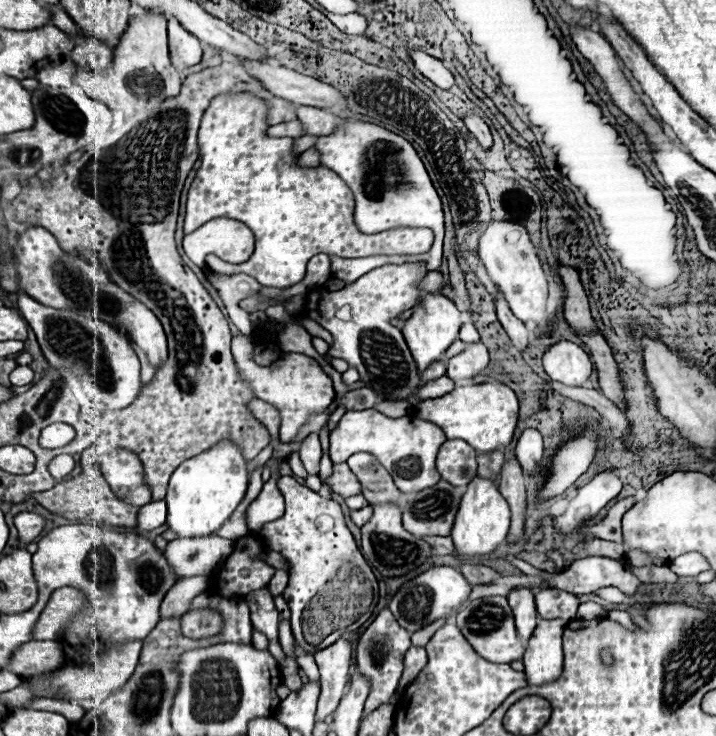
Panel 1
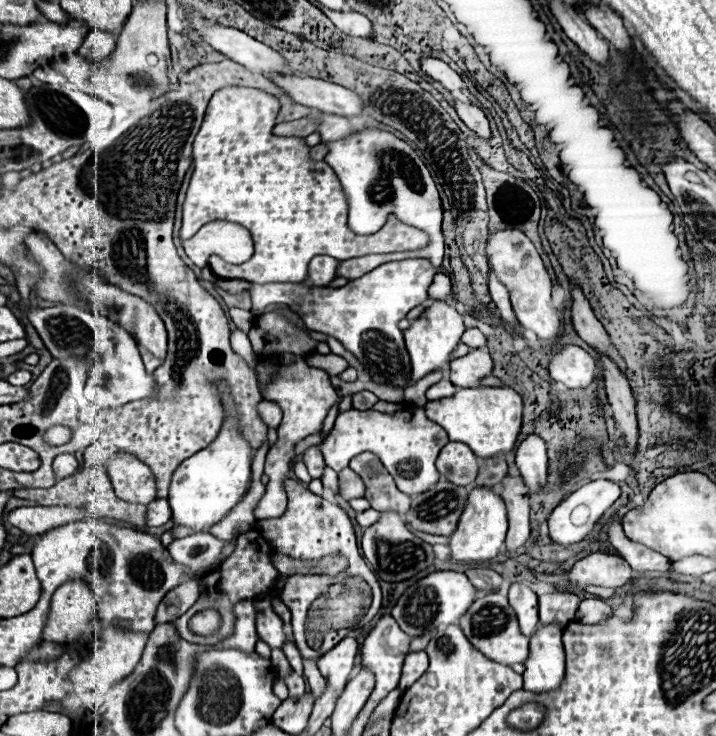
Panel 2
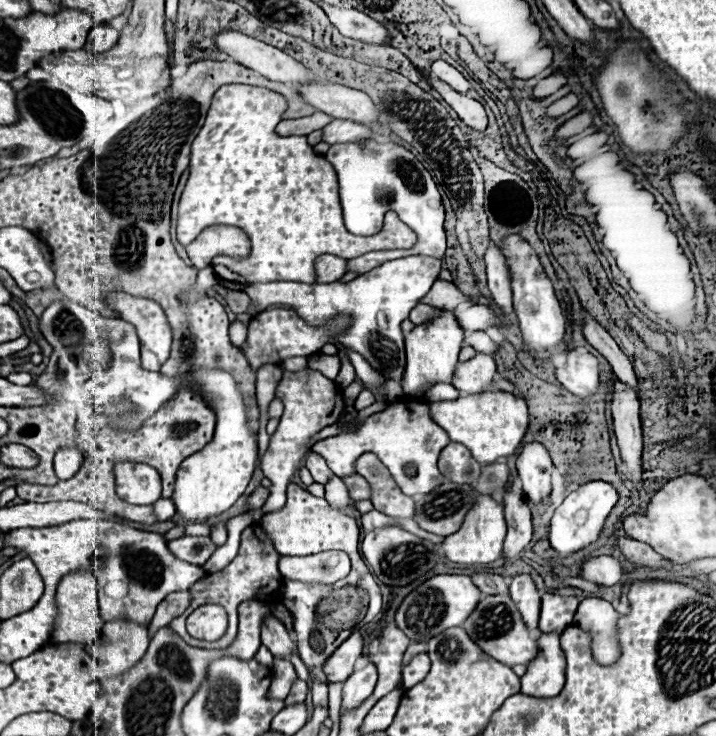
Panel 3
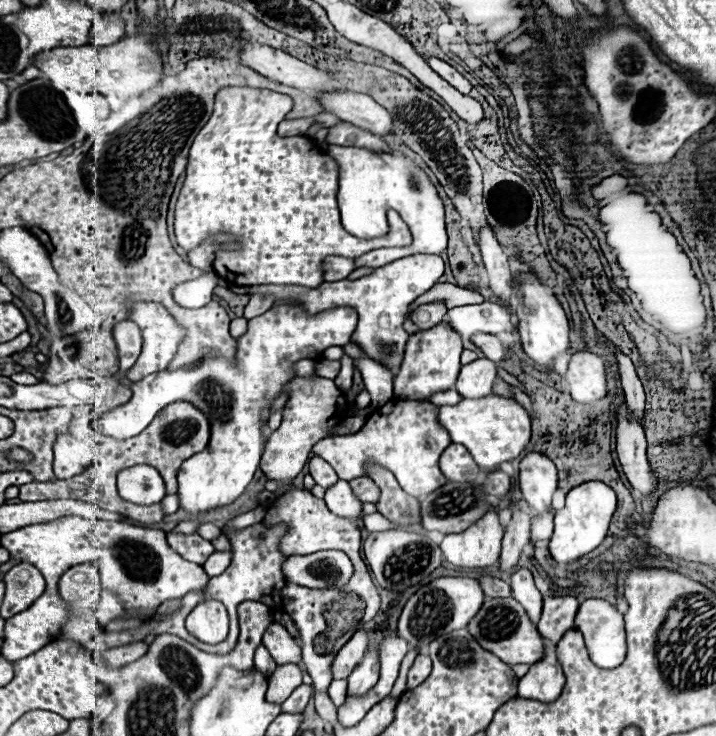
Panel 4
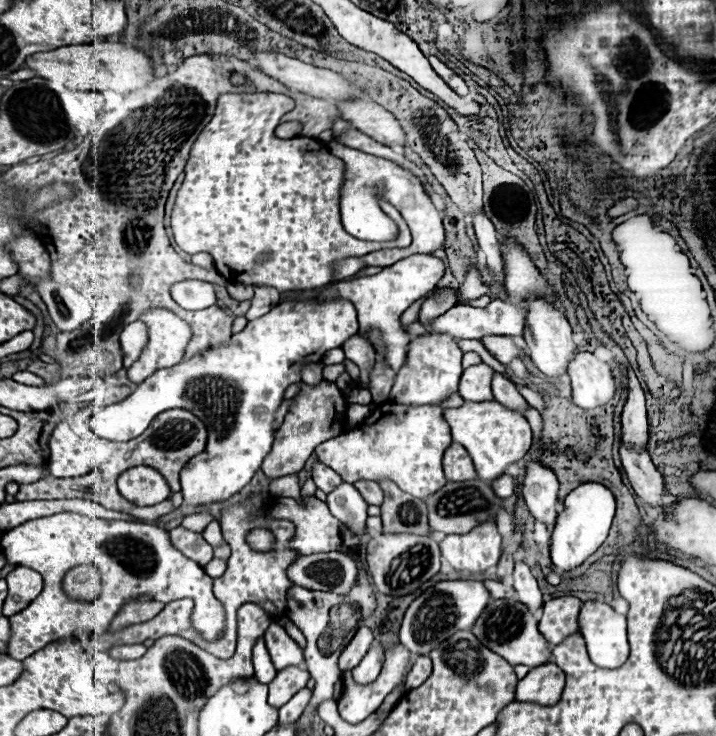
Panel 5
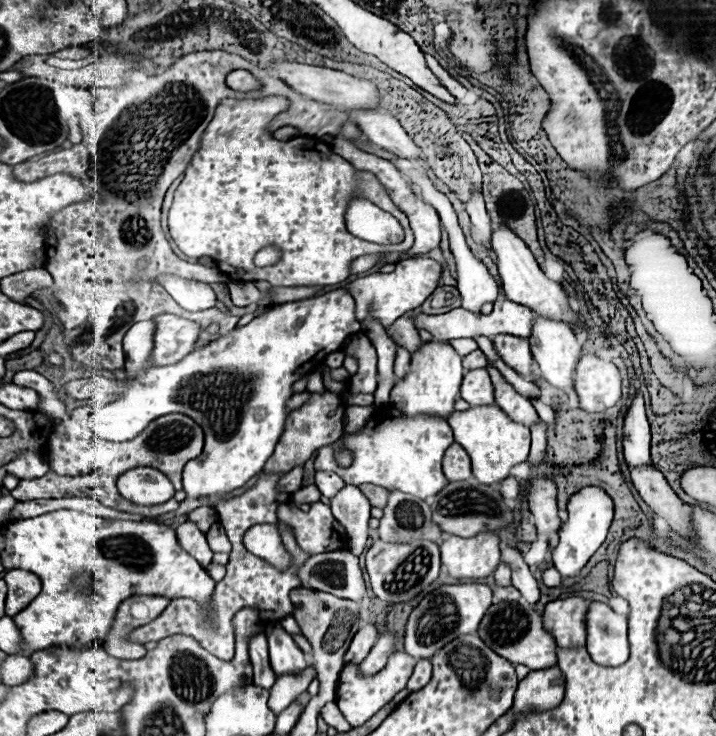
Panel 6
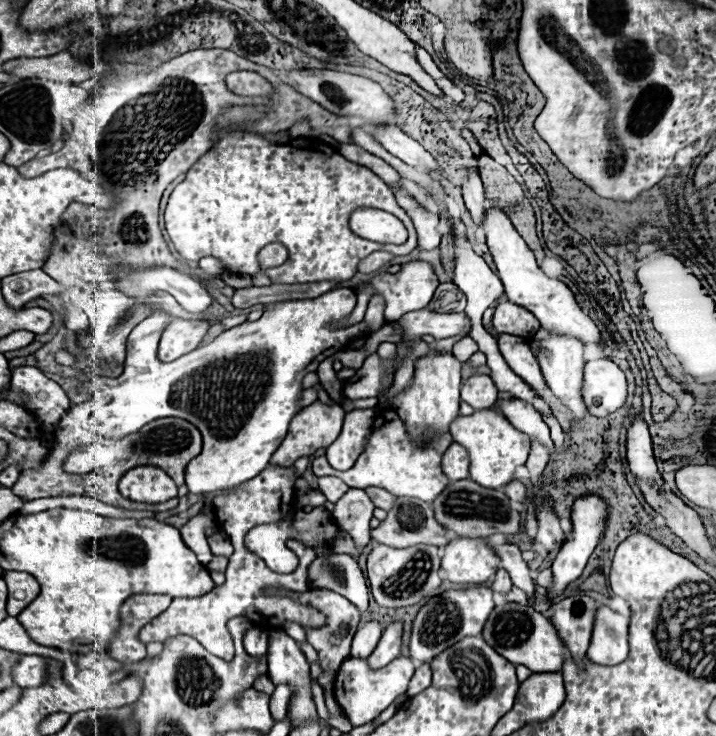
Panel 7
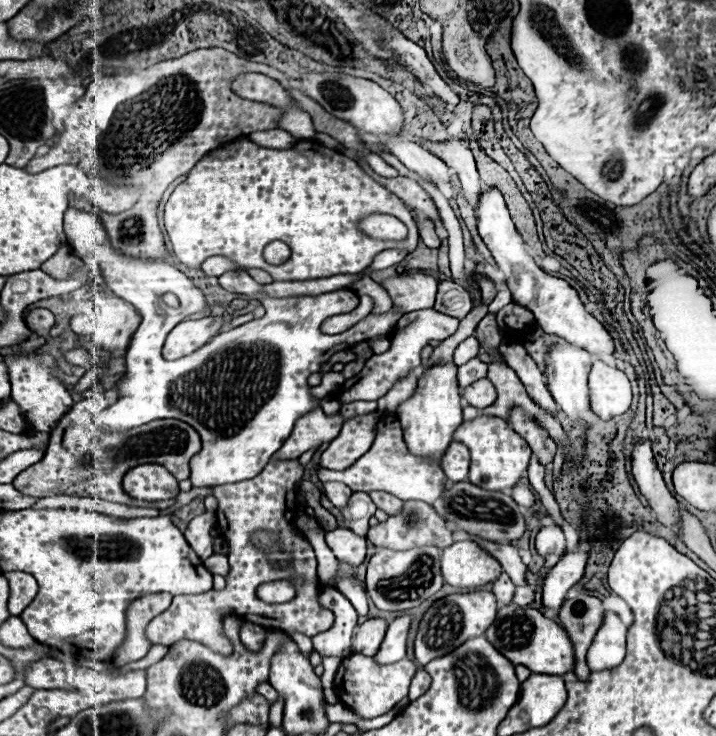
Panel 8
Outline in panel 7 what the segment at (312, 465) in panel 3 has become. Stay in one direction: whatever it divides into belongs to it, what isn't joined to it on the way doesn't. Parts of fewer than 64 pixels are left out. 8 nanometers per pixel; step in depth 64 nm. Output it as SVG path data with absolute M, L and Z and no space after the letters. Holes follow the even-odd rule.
M318 478L318 484L320 484L320 492L332 504L336 504L350 490L350 486L344 486L344 482L340 482L338 478Z

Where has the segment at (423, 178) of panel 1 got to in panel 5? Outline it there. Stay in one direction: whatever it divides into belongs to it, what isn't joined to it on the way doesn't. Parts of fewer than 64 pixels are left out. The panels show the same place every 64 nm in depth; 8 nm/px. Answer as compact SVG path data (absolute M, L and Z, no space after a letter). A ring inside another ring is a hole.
M332 140L328 144L330 152L338 158L344 160L346 164L346 180L342 186L342 202L340 202L340 210L342 210L342 224L346 228L346 232L352 236L366 240L366 238L374 238L378 242L386 242L386 240L394 240L398 234L396 222L390 220L390 216L386 216L380 206L378 206L378 196L384 196L390 204L394 204L400 214L406 218L410 230L412 230L412 246L404 248L404 250L380 250L376 254L368 254L364 256L364 262L368 266L392 266L394 262L412 256L412 254L432 254L434 250L442 248L444 244L444 228L442 228L442 216L440 210L432 204L432 200L428 198L424 186L418 182L418 178L414 178L410 172L402 170L398 164L372 156L372 154L364 154L360 150L348 148L336 140Z

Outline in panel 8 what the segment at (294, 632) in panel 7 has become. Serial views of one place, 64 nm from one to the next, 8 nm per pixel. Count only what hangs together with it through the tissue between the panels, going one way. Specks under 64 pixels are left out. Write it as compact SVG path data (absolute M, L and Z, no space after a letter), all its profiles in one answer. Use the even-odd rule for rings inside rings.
M300 633L290 634L290 637L295 641L298 645L300 652L304 656L310 656L310 654L314 651L312 641L310 637Z

